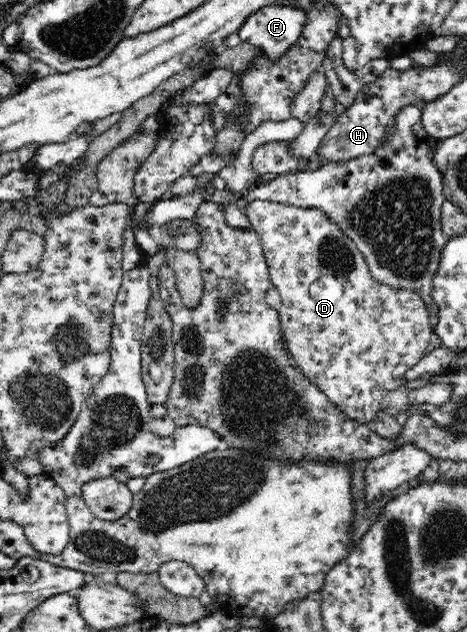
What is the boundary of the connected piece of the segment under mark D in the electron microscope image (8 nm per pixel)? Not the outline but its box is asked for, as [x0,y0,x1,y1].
[246,201,432,424]

